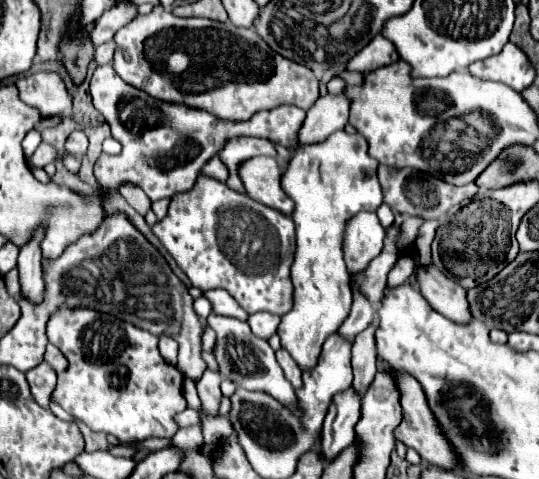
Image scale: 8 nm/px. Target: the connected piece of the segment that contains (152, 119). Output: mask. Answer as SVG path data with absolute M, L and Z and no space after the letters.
M112 64L98 66L90 80L90 94L94 98L96 110L106 118L112 128L112 136L122 144L118 156L102 154L96 162L96 178L104 190L118 188L122 182L132 182L140 186L150 200L172 198L174 194L188 192L202 166L212 160L228 140L238 136L260 136L276 142L284 148L294 150L298 146L298 130L306 118L306 112L282 104L272 110L256 112L250 120L226 122L210 112L188 108L186 104L168 104L148 96L146 92L126 84Z

